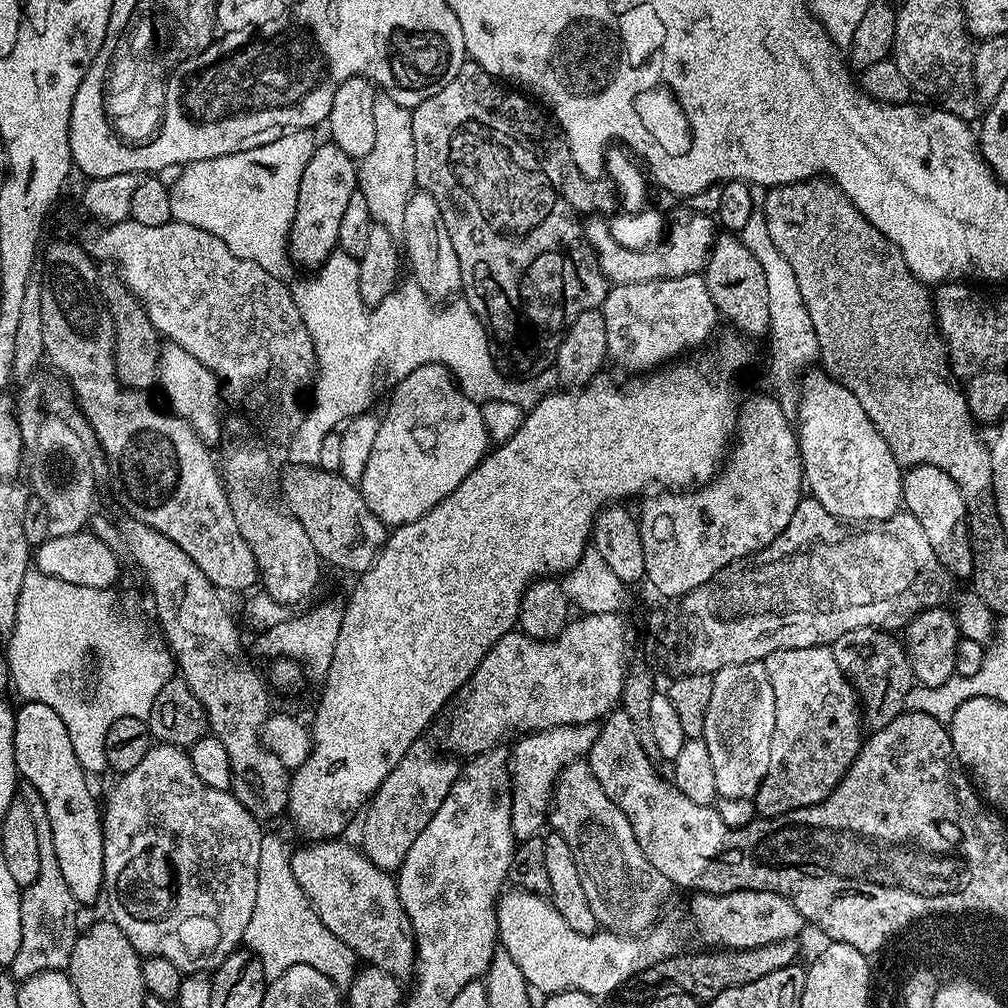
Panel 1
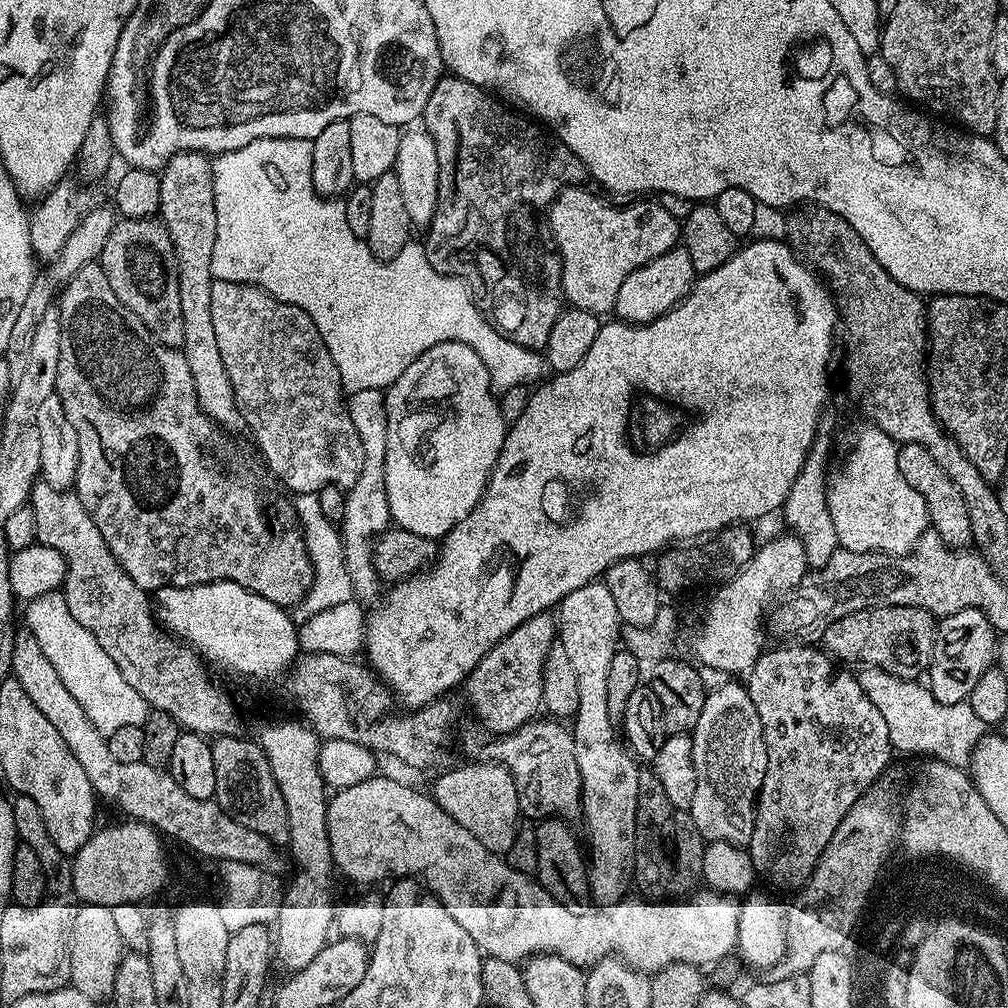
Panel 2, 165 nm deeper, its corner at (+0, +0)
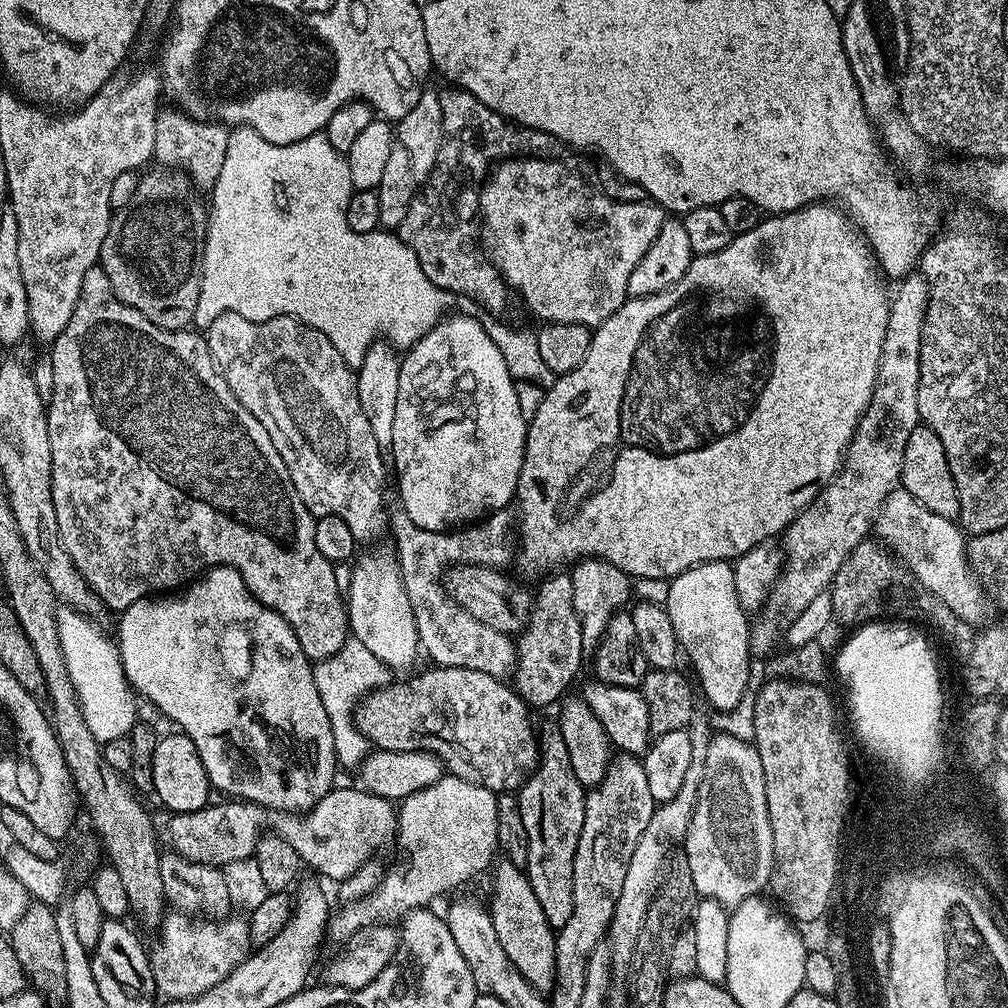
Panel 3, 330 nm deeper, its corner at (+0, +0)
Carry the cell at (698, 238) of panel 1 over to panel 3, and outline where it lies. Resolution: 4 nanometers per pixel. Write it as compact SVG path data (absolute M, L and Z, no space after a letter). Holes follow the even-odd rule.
M521 161L508 164L507 167L500 169L500 172L497 172L494 177L495 180L492 180L491 184L488 185L487 192L484 193L484 211L487 213L488 247L492 249L497 269L499 269L500 277L504 279L505 285L511 286L513 289L516 287L520 300L528 297L529 306L536 308L537 312L546 316L550 324L554 322L574 322L593 330L599 328L602 322L606 322L606 318L610 318L610 314L617 312L624 305L625 300L629 299L628 283L630 282L630 274L634 274L634 266L638 266L642 254L646 254L646 250L650 250L650 242L654 242L654 238L658 236L658 230L662 228L662 222L666 219L665 209L655 202L649 202L647 199L644 199L645 201L611 200L606 193L599 192L599 187L594 184L584 187L580 180L574 180L569 178L568 175L563 175L561 167L553 164Z

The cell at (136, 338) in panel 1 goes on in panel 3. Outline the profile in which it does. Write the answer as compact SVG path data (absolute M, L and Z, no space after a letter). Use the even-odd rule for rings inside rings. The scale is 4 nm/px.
M163 166L149 167L140 177L134 198L130 198L124 208L115 209L100 251L98 266L106 270L106 278L110 278L117 298L138 310L138 314L150 318L154 326L171 332L187 329L196 319L209 214L205 197L203 200L199 195L203 196L184 172Z

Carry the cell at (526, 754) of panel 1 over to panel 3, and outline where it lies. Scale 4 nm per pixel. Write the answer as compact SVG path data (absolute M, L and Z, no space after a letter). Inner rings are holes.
M445 774L442 778L438 778L438 782L434 782L434 786L426 786L424 790L418 790L418 794L410 794L410 798L399 801L398 815L396 818L396 831L398 833L398 845L404 851L404 864L400 864L397 868L389 867L384 873L382 882L371 892L366 898L361 900L355 900L350 904L344 904L340 906L340 909L331 913L328 926L326 929L326 936L329 941L333 940L337 946L343 945L347 942L351 936L358 934L358 930L362 930L366 926L374 926L375 924L386 924L389 922L399 921L401 918L408 915L413 908L427 908L433 902L439 898L443 892L452 892L455 888L463 886L467 880L475 878L479 872L487 873L489 869L493 867L494 861L498 856L498 845L500 842L500 823L498 822L498 806L496 805L497 793L486 790L482 786L474 786L474 782L466 782L462 778L451 774Z

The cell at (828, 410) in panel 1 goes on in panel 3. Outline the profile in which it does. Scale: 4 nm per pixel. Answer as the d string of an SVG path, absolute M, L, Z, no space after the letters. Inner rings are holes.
M897 486L884 499L883 506L877 512L874 521L874 532L880 543L889 552L895 554L916 575L916 580L922 582L922 586L926 586L926 590L930 590L930 594L942 598L942 602L946 602L946 606L950 606L950 610L954 610L954 614L958 614L958 618L962 618L962 622L980 626L989 619L987 616L991 614L993 605L990 603L989 593L984 585L980 583L976 573L972 571L971 564L968 562L966 536L959 523L934 514L934 510L926 507L921 500L914 498L902 486Z

